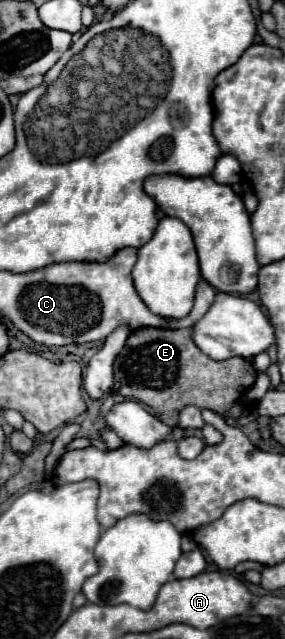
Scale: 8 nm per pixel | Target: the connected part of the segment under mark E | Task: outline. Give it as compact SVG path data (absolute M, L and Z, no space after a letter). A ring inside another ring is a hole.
M141 327L135 329L123 351L115 357L115 381L113 393L139 401L155 409L155 415L175 427L177 413L185 405L195 405L199 409L211 409L223 415L253 383L257 371L249 359L231 357L225 361L215 361L199 347L195 347L191 337L191 327L187 329L161 329L161 327Z

